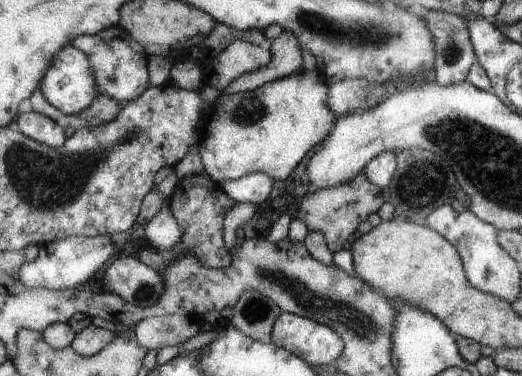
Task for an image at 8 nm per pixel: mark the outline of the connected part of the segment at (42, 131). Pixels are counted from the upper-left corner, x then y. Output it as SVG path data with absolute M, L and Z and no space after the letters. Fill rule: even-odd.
M35 110L22 113L17 119L17 124L24 134L51 147L61 147L67 143L65 126Z

